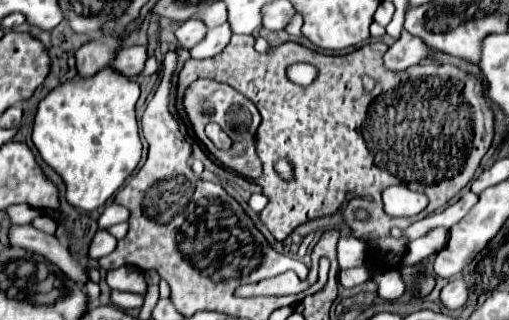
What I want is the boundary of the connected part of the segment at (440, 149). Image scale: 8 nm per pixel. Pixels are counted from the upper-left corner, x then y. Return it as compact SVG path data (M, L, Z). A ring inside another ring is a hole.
M232 36L230 44L214 58L206 60L186 60L182 72L180 72L180 84L178 92L184 92L186 86L190 86L198 78L210 78L216 82L224 82L244 94L254 106L258 108L262 116L262 124L254 136L256 152L264 164L264 174L256 180L256 184L262 186L262 192L270 198L270 204L260 212L262 222L268 226L268 230L274 234L276 240L284 240L290 236L294 228L300 224L306 224L314 218L324 218L340 211L346 194L372 194L370 198L354 198L348 202L344 218L348 228L360 238L364 236L366 242L370 242L372 250L384 252L384 264L388 268L394 268L400 264L400 258L406 250L406 240L394 240L390 238L390 228L408 228L412 222L422 220L424 216L432 214L440 206L444 206L450 198L454 198L476 174L476 168L480 166L482 156L492 144L492 112L488 104L482 98L482 88L478 80L468 78L452 64L444 66L412 66L404 72L390 72L382 64L382 56L386 52L386 44L366 44L350 54L344 56L326 56L318 54L314 50L308 50L300 44L286 42L278 48L272 48L270 54L258 54L254 50L254 36ZM294 62L308 62L318 66L318 78L310 86L296 86L290 80L286 80L286 66ZM362 76L370 76L376 86L370 94L364 94L362 88ZM380 96L380 112L370 116L370 106ZM280 156L288 156L294 164L294 180L284 182L274 172L274 162ZM392 184L404 184L410 190L422 192L428 196L428 206L424 212L410 216L410 218L392 218L386 216L380 206L380 190L392 186ZM364 208L368 212L366 220L356 220L356 210Z

